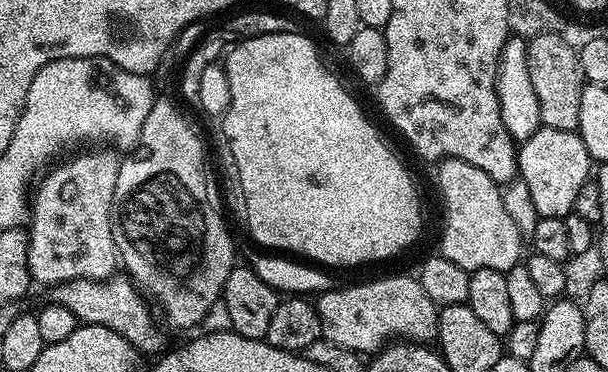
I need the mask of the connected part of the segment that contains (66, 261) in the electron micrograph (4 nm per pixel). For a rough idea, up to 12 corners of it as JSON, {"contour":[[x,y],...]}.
{"contour":[[120,156],[55,163],[33,189],[35,285],[119,271],[110,215]]}

